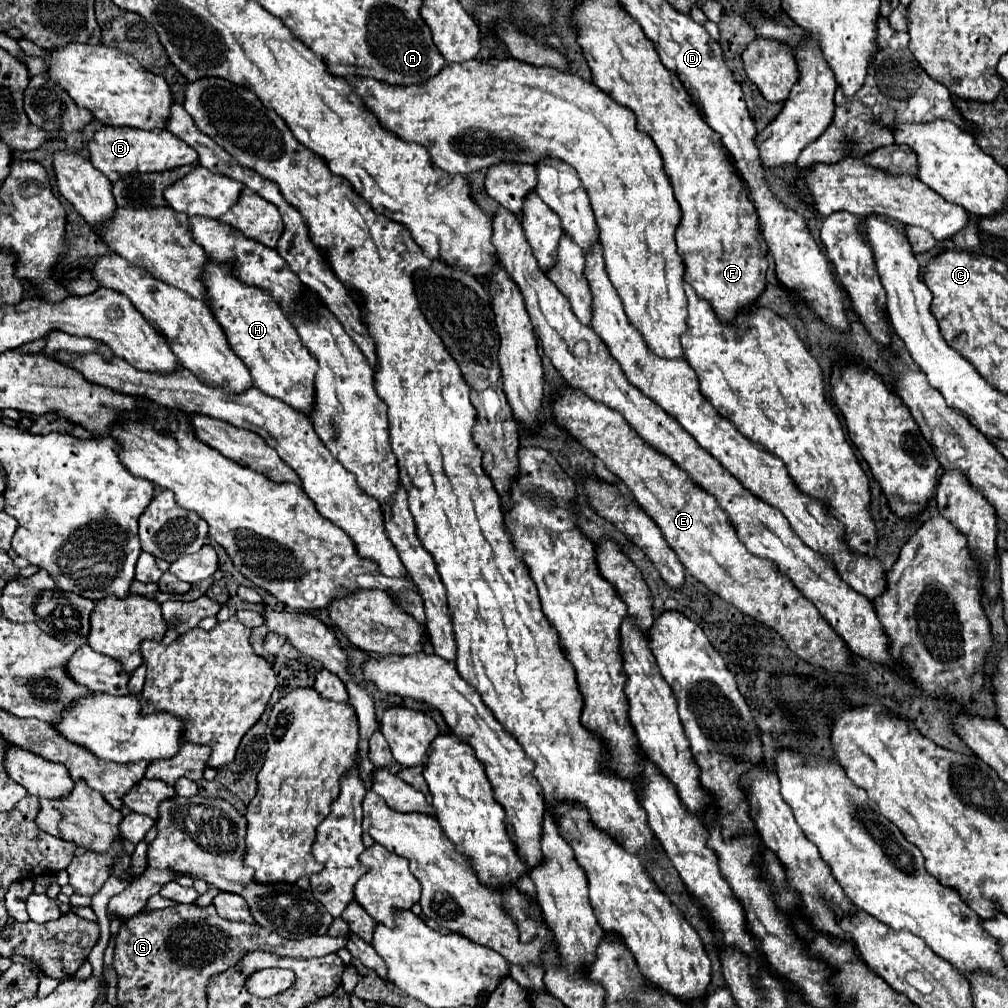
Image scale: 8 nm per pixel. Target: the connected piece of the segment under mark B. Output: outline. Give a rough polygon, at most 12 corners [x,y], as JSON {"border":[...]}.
{"border":[[102,126],[90,162],[112,182],[198,164],[168,130]]}

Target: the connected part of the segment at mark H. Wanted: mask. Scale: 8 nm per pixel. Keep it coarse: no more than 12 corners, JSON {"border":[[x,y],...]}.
{"border":[[208,262],[208,306],[254,386],[310,416],[318,362],[266,292]]}

